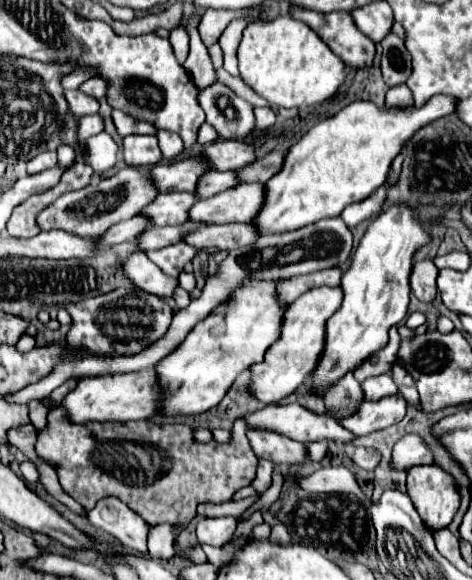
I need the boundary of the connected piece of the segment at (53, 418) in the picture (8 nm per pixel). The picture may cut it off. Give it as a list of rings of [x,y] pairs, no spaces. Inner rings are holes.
[[[56,408],[48,414],[48,428],[38,432],[36,452],[56,464],[62,490],[86,510],[106,496],[118,496],[146,524],[168,522],[176,528],[176,534],[190,524],[198,504],[228,502],[236,490],[254,480],[258,468],[242,420],[234,422],[228,442],[196,444],[192,442],[192,428],[186,424],[154,424],[148,420],[72,424],[66,420],[66,412]]]

